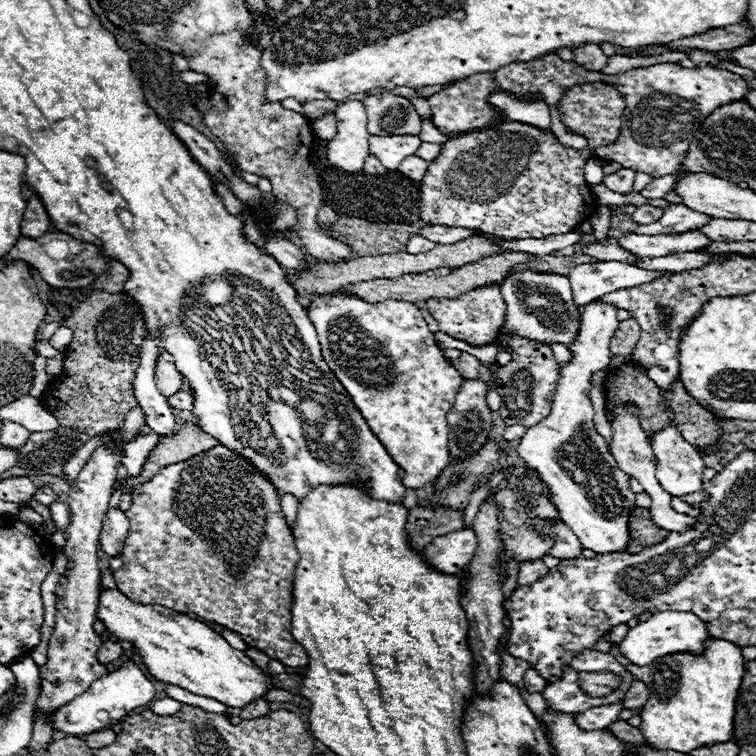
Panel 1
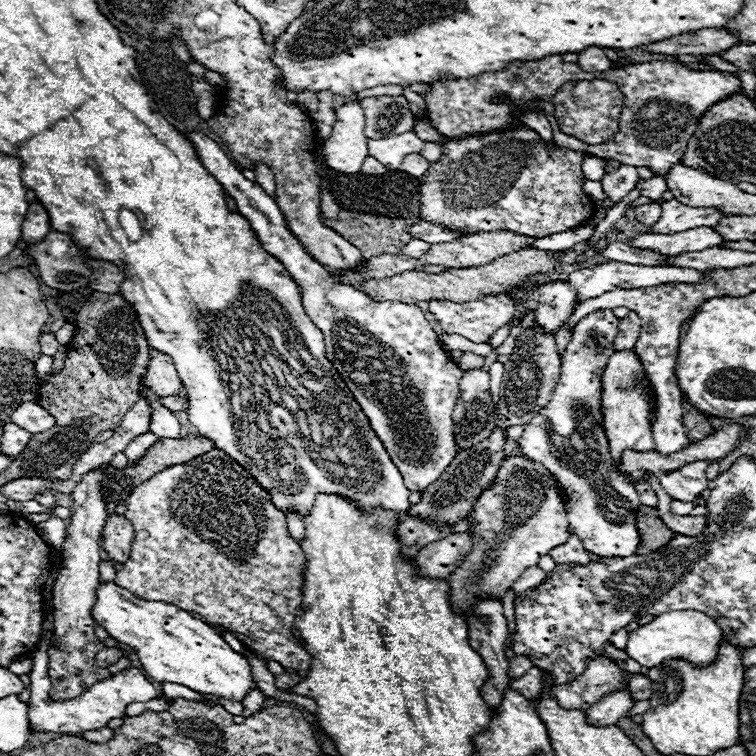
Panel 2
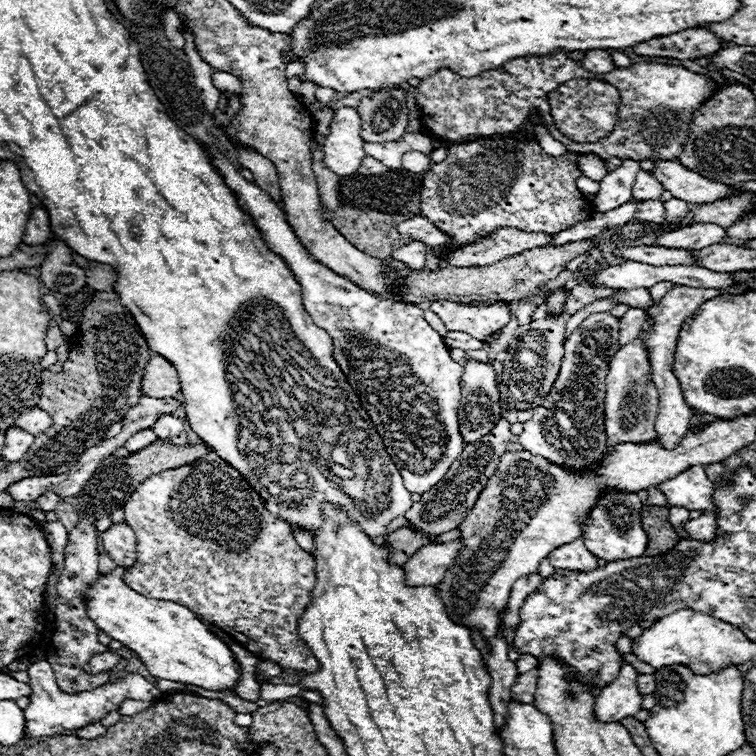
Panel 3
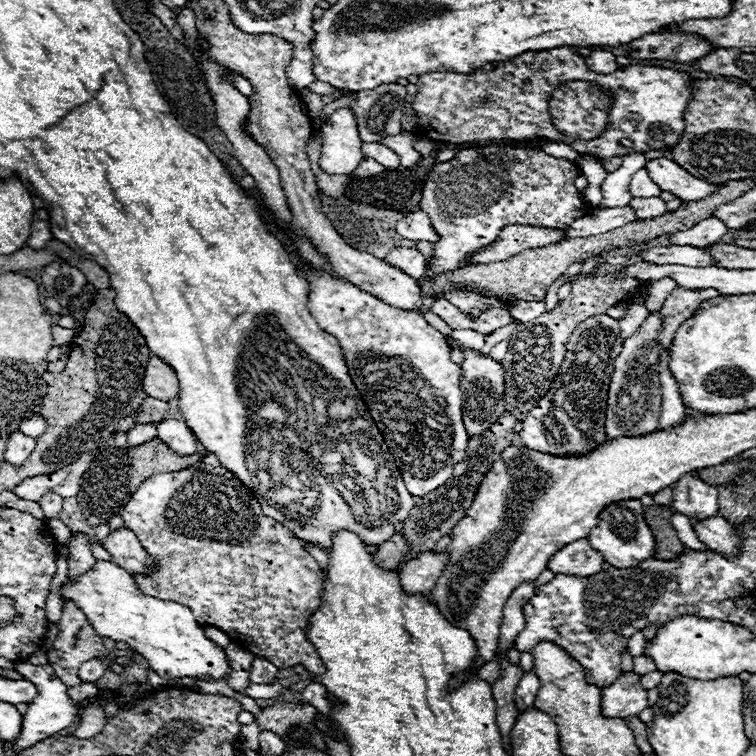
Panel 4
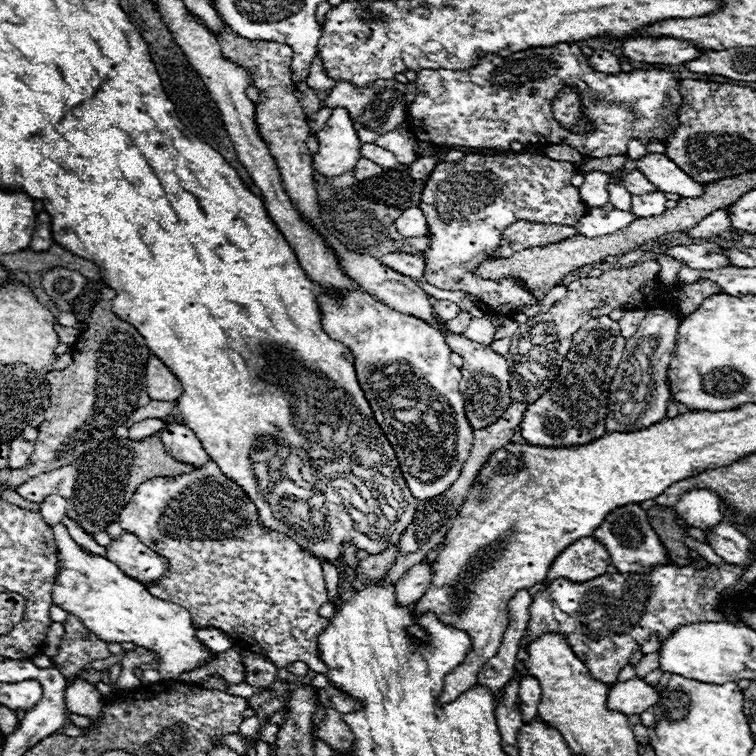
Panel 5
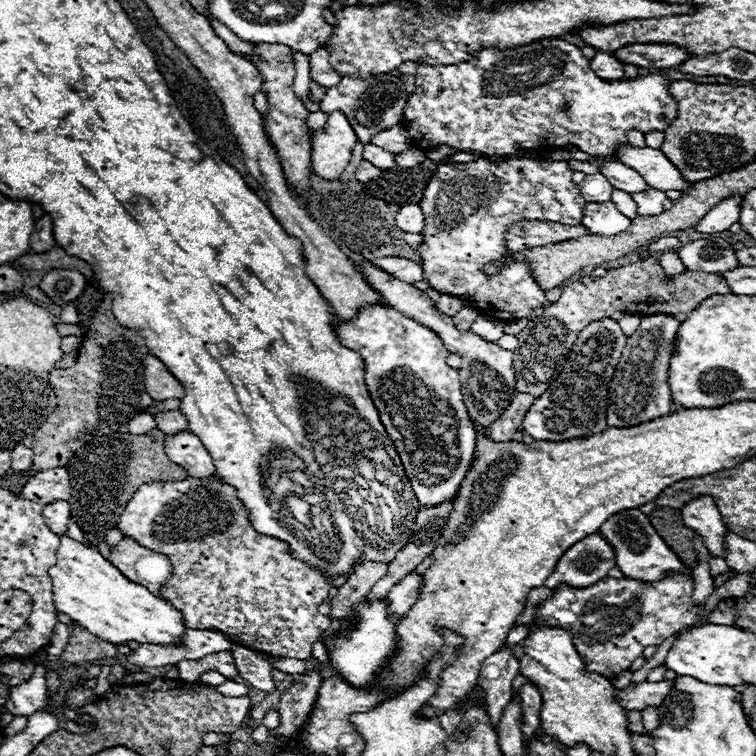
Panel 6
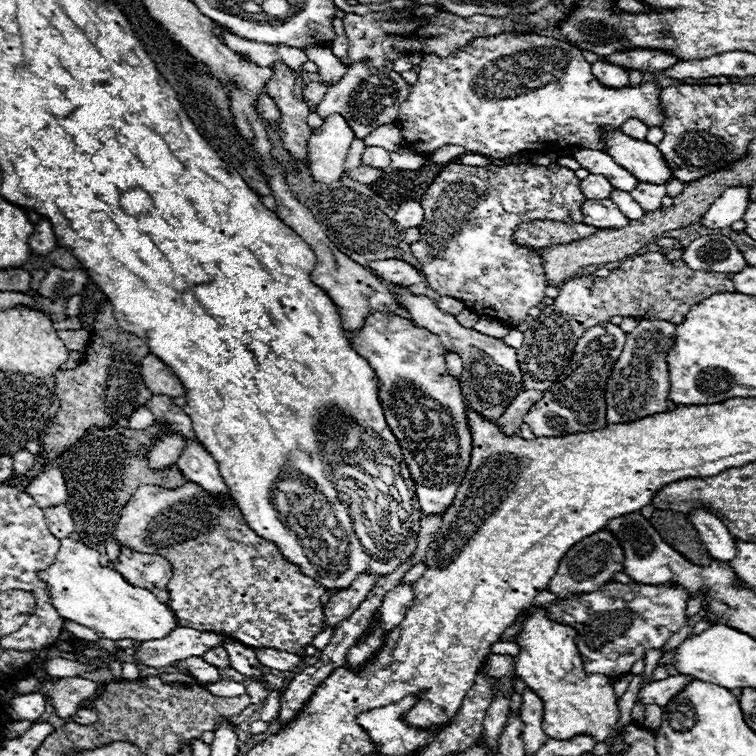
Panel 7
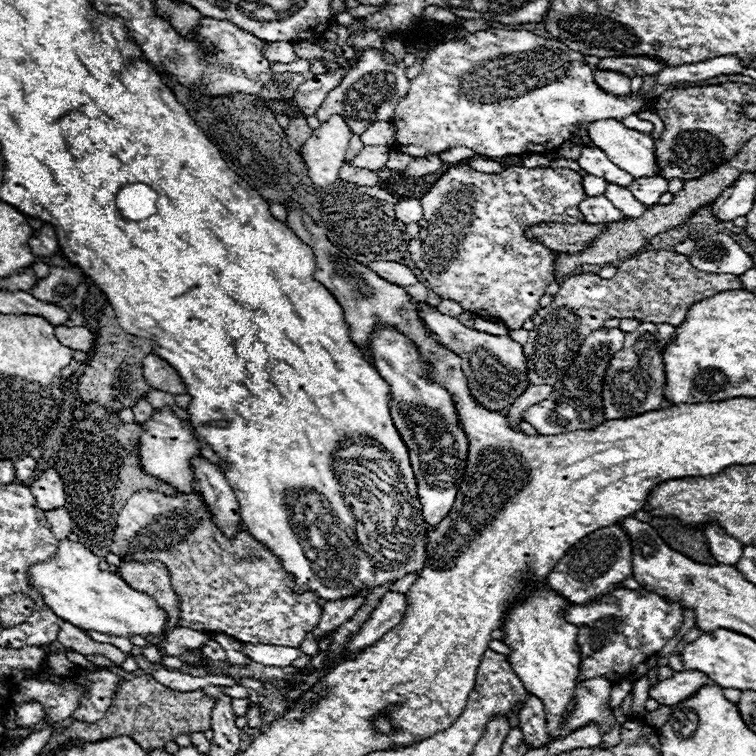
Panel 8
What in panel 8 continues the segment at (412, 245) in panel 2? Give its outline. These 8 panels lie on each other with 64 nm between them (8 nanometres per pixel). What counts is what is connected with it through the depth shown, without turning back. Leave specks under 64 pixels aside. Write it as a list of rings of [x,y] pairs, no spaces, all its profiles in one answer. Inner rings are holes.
[[[380,260],[380,262],[370,262],[368,266],[370,266],[370,270],[374,270],[380,278],[386,278],[388,282],[394,282],[394,284],[404,286],[404,288],[418,282],[418,278],[414,276],[414,272],[412,272],[408,266],[400,264],[400,262],[384,262],[384,260]]]

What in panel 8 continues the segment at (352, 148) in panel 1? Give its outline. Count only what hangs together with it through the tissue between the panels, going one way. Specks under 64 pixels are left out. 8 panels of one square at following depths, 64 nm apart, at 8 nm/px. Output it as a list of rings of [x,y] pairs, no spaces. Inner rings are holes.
[[[334,114],[320,128],[316,128],[302,146],[302,158],[308,166],[310,180],[316,186],[330,186],[330,182],[338,180],[350,136],[352,132],[344,118]]]

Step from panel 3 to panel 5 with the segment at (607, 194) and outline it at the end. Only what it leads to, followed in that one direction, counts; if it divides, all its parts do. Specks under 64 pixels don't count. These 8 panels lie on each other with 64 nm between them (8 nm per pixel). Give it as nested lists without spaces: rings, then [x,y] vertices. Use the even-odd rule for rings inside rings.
[[[630,140],[630,146],[628,146],[628,152],[626,152],[626,162],[624,162],[624,170],[630,172],[630,170],[636,170],[636,160],[642,158],[646,154],[646,146],[640,144],[638,140]],[[612,180],[608,182],[608,202],[618,208],[618,210],[630,210],[632,204],[630,204],[630,192],[624,188],[622,182],[618,180]]]

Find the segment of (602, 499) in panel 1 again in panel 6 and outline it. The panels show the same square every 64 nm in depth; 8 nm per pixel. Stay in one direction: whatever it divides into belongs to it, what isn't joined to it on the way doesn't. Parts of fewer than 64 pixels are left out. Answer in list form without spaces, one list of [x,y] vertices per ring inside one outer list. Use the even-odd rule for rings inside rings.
[[[602,318],[598,322],[590,322],[576,338],[568,360],[556,378],[556,382],[534,400],[530,410],[524,416],[522,430],[534,440],[546,442],[562,442],[572,438],[586,438],[590,434],[604,432],[606,426],[606,400],[608,400],[608,384],[614,374],[622,350],[626,346],[626,336],[620,326],[612,318]],[[556,416],[562,422],[556,422]],[[628,508],[622,510],[614,516],[610,516],[598,530],[608,544],[614,548],[616,554],[616,566],[624,572],[624,576],[628,578],[638,578],[638,580],[658,580],[662,574],[666,574],[668,570],[672,572],[688,572],[688,568],[678,560],[678,556],[666,546],[666,542],[662,542],[662,538],[658,536],[658,532],[652,528],[648,516],[644,512],[640,512],[638,508]]]

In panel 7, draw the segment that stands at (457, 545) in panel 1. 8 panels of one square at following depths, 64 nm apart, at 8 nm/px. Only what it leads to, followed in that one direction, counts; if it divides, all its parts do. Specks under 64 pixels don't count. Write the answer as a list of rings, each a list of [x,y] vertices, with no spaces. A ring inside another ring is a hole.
[[[398,584],[394,590],[390,590],[382,606],[378,608],[378,618],[382,620],[382,628],[392,630],[394,626],[398,626],[404,620],[406,612],[410,610],[412,602],[414,602],[412,584]]]

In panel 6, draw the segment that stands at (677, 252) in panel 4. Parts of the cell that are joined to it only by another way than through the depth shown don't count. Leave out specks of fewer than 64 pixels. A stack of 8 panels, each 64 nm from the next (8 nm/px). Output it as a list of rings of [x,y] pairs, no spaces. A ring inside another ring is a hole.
[[[720,236],[710,240],[696,240],[676,250],[678,258],[688,270],[696,272],[726,272],[738,268],[734,248]]]

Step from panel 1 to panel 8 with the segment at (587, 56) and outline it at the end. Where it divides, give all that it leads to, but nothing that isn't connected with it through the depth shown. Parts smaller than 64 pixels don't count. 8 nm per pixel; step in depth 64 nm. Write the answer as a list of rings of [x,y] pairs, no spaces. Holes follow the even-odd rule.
[[[594,68],[594,80],[598,86],[602,86],[602,90],[610,94],[630,94],[630,78],[626,74]]]

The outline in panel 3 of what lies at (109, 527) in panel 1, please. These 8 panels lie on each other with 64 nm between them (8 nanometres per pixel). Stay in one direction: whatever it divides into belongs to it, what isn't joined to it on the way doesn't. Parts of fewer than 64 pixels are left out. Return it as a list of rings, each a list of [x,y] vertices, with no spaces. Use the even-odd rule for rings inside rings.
[[[112,524],[106,532],[100,534],[102,548],[108,552],[108,556],[114,560],[118,566],[132,566],[136,560],[136,534],[134,530],[126,524]]]

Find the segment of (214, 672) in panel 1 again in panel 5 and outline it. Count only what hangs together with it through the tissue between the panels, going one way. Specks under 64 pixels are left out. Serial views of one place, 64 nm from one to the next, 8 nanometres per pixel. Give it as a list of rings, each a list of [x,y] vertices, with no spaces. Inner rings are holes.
[[[60,522],[52,526],[58,546],[58,576],[54,580],[52,600],[66,612],[84,618],[84,626],[94,630],[106,642],[132,642],[134,646],[158,654],[158,672],[162,680],[176,680],[180,674],[208,664],[216,654],[198,638],[188,610],[174,602],[154,598],[144,584],[124,574],[114,562],[84,552]]]

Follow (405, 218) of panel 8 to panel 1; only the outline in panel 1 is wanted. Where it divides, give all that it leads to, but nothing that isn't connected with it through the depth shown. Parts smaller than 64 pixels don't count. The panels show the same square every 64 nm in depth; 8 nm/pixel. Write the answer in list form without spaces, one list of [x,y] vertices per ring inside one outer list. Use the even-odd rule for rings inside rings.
[[[426,226],[418,234],[436,242],[436,244],[456,244],[456,242],[466,240],[468,236],[482,234],[482,232],[480,230],[468,230],[468,228],[450,228],[450,226]]]

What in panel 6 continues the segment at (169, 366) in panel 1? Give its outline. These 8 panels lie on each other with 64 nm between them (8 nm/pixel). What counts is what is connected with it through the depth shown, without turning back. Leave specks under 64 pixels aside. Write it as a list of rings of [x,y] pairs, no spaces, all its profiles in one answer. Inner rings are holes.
[[[150,354],[146,356],[146,362],[144,362],[144,384],[146,384],[146,392],[154,400],[184,396],[182,384],[170,374],[170,370],[156,356],[150,356]]]

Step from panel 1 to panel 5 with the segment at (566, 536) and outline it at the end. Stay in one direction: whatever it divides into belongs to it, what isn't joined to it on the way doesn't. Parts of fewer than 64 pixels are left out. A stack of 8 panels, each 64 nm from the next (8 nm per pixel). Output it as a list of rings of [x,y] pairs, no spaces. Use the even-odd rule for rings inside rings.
[[[588,536],[570,544],[566,550],[562,550],[562,554],[558,554],[558,558],[554,558],[546,584],[550,584],[554,578],[572,578],[572,582],[584,582],[604,574],[608,564],[610,556],[606,548],[598,546],[598,542]]]

